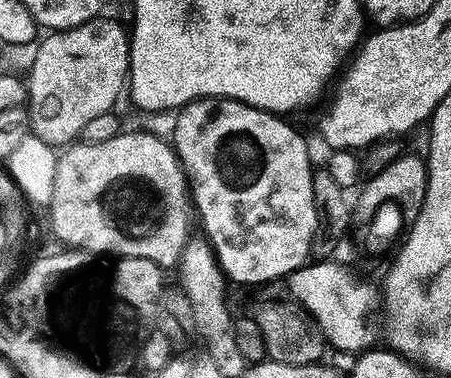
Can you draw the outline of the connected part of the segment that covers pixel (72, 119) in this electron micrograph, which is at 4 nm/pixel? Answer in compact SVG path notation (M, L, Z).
M99 18L67 32L52 32L37 45L34 65L28 75L28 111L33 135L48 143L55 150L70 146L84 134L84 126L90 125L100 114L108 114L119 106L118 99L124 96L130 78L131 33L114 20Z

